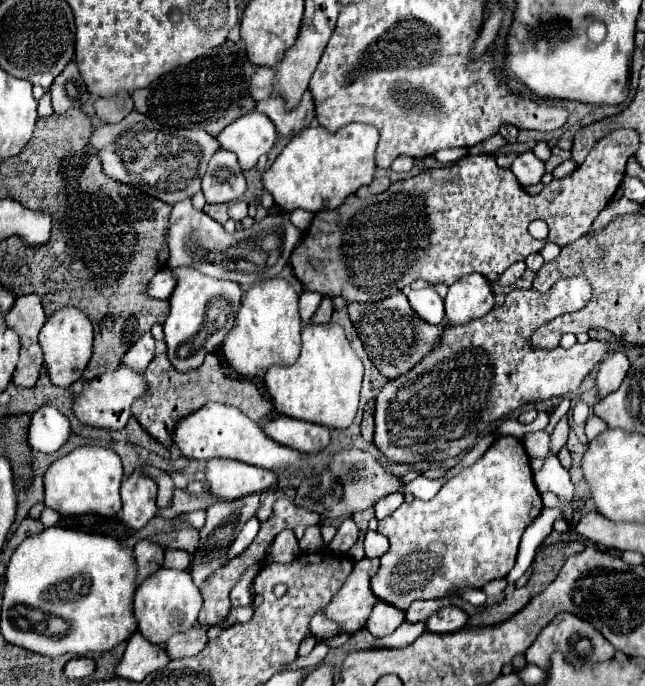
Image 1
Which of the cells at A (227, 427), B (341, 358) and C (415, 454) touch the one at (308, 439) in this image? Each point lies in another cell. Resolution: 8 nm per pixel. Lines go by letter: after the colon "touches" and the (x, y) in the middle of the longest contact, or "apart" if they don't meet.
A: touches (280, 443)
B: touches (305, 421)
C: apart

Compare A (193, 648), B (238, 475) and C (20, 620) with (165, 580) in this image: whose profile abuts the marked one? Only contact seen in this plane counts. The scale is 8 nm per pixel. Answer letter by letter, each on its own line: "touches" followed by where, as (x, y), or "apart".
A: touches (178, 633)
B: apart
C: touches (133, 608)

